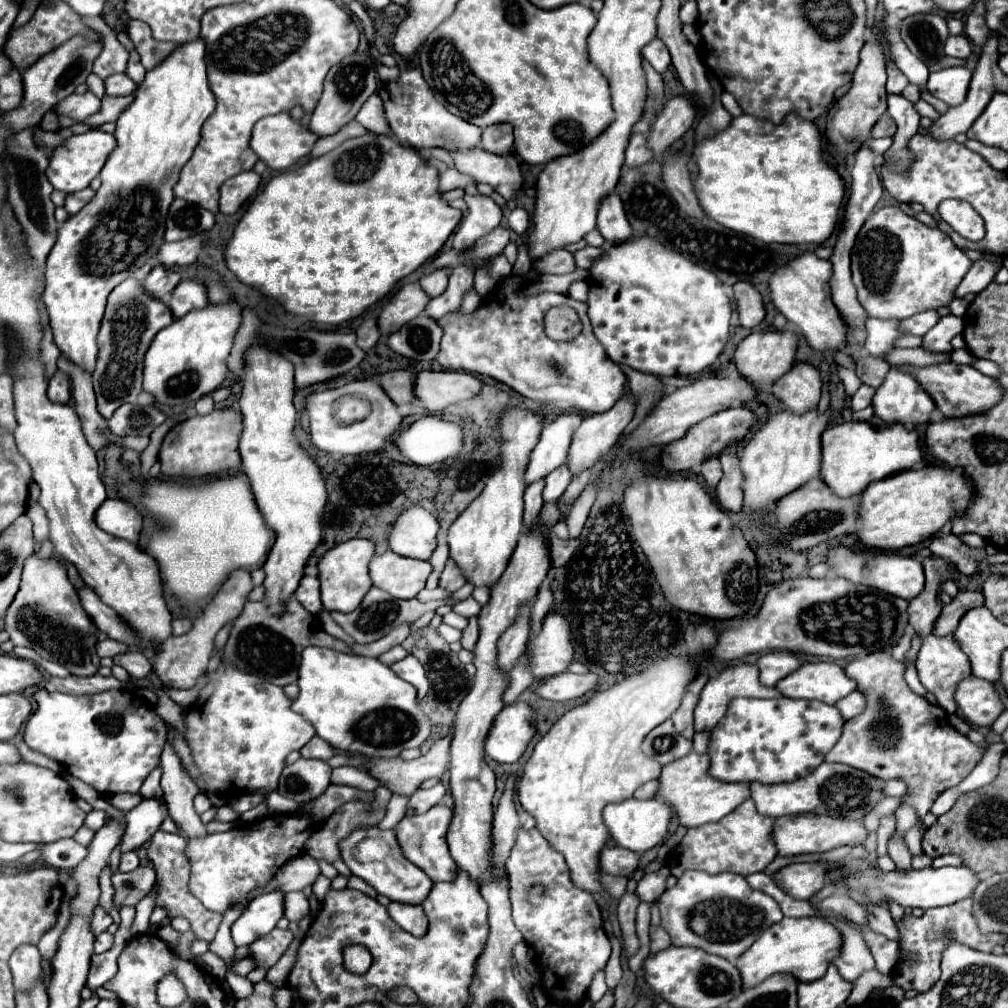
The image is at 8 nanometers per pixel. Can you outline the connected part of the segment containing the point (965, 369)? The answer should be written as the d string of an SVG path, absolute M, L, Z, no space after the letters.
M952 361L940 363L940 365L926 365L926 367L914 367L914 365L896 365L896 369L910 373L934 399L936 407L944 417L964 417L972 413L984 413L992 409L1002 399L1002 387L996 379L982 375L972 365L956 365Z

